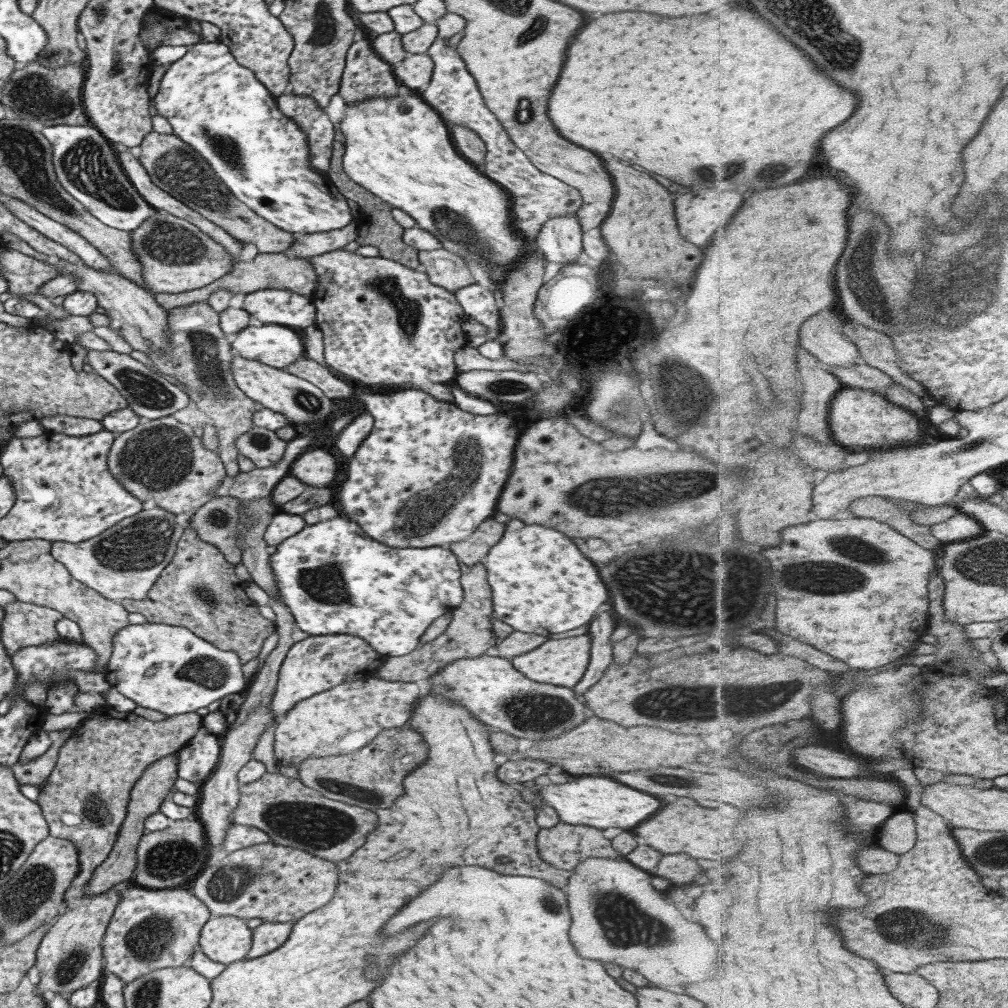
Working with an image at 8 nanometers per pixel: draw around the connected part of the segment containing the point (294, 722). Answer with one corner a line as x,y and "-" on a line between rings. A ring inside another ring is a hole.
371,675
349,681
301,700
272,728
275,757
282,766
298,767
310,757
324,758
351,754
370,744
383,730
407,725
414,705
428,690
428,680
402,683
386,681

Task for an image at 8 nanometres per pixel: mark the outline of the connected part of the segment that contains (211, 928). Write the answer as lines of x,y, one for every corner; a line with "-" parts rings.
212,916
200,931
199,950
222,964
245,959
251,949
253,935
246,922
246,919
233,916

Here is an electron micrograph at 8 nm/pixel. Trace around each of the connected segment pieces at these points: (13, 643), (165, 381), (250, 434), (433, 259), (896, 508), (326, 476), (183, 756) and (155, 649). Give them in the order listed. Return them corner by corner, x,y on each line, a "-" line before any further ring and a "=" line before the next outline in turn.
16,600
4,608
1,641
10,657
27,646
62,641
55,624
63,616
57,610
=
87,349
85,364
91,366
92,372
99,374
104,380
113,384
128,401
129,407
141,418
156,420
170,416
176,410
188,406
190,396
182,388
172,382
167,376
132,358
129,354
112,350
104,352
=
253,426
236,439
236,448
239,454
247,456
256,468
268,468
285,455
287,443
280,440
275,431
=
444,247
436,250
421,250
417,260
423,266
429,281
436,286
445,288
451,293
476,283
465,260
454,255
=
873,496
853,501
850,509
856,517
875,518
891,524
914,542
926,546
928,550
938,550
944,543
934,534
933,527
918,524
908,507
907,502
900,502
890,497
=
317,448
298,455
288,474
310,487
331,487
336,478
336,463
328,451
=
201,728
188,742
184,743
176,754
179,756
178,763
178,776
179,779
187,780
188,782
193,782
197,785
202,785
207,777
211,775
217,762
219,761
220,742
218,738
213,733
209,733
205,728
=
150,622
129,624
116,632
106,671
108,683
120,694
134,701
137,706
158,710
168,717
195,712
228,694
244,693
250,684
250,681
244,678
240,657
236,652
219,649
211,642
196,636
188,628

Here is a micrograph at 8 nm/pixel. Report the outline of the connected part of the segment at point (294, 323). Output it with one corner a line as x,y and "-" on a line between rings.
268,289
247,294
242,309
263,324
308,328
317,315
311,298
289,290

